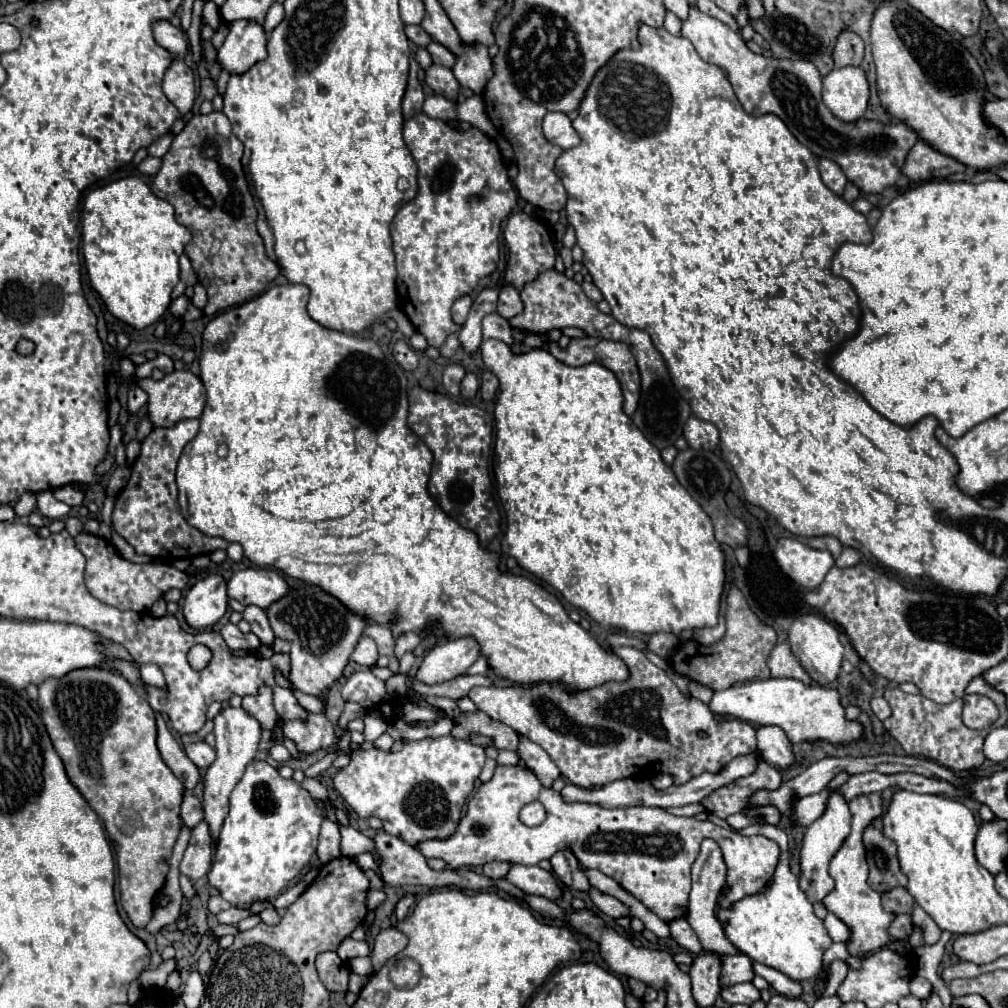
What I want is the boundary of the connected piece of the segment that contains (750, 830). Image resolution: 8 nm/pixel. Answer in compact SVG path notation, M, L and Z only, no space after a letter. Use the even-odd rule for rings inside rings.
M709 814L709 820L716 826L732 830L743 836L766 836L766 838L774 840L782 850L780 862L778 862L776 872L774 872L774 884L768 890L762 890L754 896L748 896L748 898L736 902L728 910L716 910L718 920L728 920L728 924L724 926L728 940L740 952L748 954L754 962L776 968L796 982L816 978L822 970L822 956L828 950L828 946L832 944L832 940L830 940L822 920L814 914L812 904L806 900L804 892L800 890L798 878L790 872L786 832L779 826L769 824L756 824L735 830L728 825L726 820L713 814Z

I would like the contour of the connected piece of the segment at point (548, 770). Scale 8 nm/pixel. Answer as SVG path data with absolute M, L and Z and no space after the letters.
M520 736L520 748L518 748L518 756L522 760L526 760L528 768L538 776L538 780L542 782L544 788L552 788L554 780L560 778L560 770L558 766L550 760L550 756L534 742L530 742L526 736Z

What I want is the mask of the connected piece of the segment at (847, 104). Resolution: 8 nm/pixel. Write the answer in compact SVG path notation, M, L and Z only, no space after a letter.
M860 66L834 68L824 78L822 100L830 108L830 112L844 122L854 122L862 118L868 106L868 98L870 88Z

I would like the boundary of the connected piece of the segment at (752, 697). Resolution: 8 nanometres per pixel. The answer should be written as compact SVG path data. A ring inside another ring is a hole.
M768 678L752 680L730 686L726 690L714 692L710 710L720 716L734 716L756 726L774 724L780 726L792 744L804 740L822 740L832 746L848 746L864 738L864 726L858 720L848 720L844 706L840 702L840 692L836 688L826 688L820 684L806 686L794 678Z

